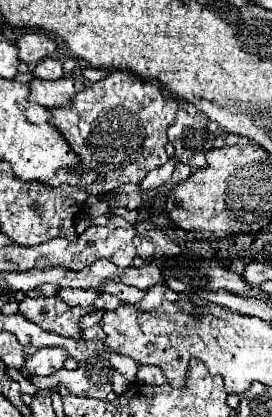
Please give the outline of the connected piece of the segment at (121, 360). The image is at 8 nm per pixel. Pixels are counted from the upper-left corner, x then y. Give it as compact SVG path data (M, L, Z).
M104 352L104 354L100 354L100 356L108 358L108 360L112 362L112 366L114 366L122 376L128 378L128 382L134 382L134 380L136 380L138 364L136 364L132 358L128 358L128 356L120 356L120 354L116 354L116 352Z

